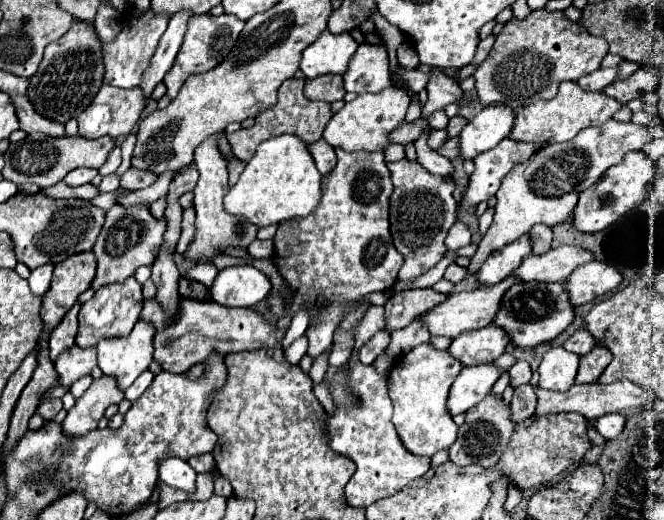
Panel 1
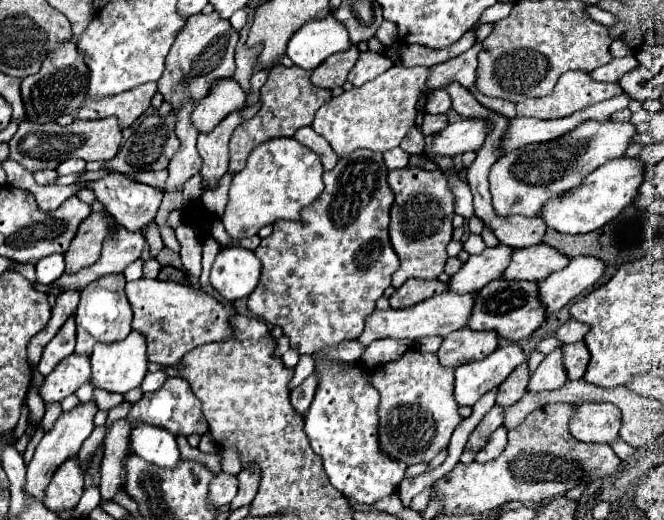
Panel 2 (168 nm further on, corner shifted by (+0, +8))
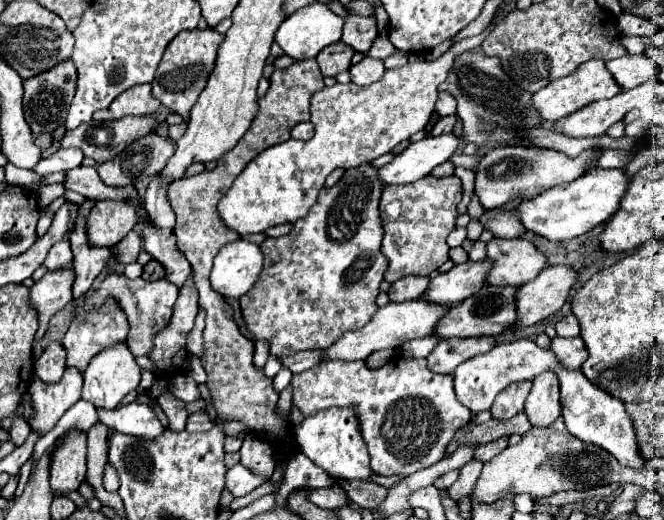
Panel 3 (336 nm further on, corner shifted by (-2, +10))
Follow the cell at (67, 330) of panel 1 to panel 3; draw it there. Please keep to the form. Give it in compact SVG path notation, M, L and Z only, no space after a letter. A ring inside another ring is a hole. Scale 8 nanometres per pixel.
M50 343L42 357L36 359L34 363L34 373L44 381L44 383L56 383L60 381L62 373L66 369L66 353L64 353L64 345L62 343Z

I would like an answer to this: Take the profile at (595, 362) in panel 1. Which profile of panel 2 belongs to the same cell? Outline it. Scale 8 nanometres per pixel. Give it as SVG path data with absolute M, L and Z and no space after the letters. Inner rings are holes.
M584 341L562 345L562 357L564 357L564 367L568 379L582 379L590 361L590 353L584 345Z

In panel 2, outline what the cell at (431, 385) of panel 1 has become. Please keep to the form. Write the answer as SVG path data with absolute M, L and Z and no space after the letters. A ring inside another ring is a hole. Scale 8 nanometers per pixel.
M406 351L400 359L380 365L368 375L368 383L380 393L378 443L384 455L406 465L430 463L448 447L452 431L462 421L454 401L454 369L442 367L434 353Z

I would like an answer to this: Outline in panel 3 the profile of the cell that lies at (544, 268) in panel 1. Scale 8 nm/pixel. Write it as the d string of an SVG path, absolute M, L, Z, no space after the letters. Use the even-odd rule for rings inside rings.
M492 239L486 251L494 261L486 279L490 285L524 285L548 265L548 257L528 239Z

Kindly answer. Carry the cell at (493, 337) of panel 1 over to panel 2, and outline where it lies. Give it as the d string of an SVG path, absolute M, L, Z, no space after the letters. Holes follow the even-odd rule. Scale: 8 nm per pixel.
M464 327L444 337L436 355L440 365L456 369L464 363L488 357L496 347L498 337L494 335L494 331L470 331L468 327Z

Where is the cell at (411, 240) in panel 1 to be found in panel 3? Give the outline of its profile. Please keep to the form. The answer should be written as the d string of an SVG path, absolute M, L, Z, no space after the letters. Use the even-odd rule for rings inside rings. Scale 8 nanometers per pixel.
M456 175L450 177L422 177L420 181L412 183L412 185L386 185L382 191L382 199L380 199L380 215L382 215L382 223L384 223L384 241L382 241L382 253L388 257L390 265L388 271L384 275L384 279L388 283L394 283L406 275L430 275L432 271L436 271L442 263L446 263L448 257L448 243L446 237L450 235L450 231L456 227L456 205L460 203L460 181L456 181Z

